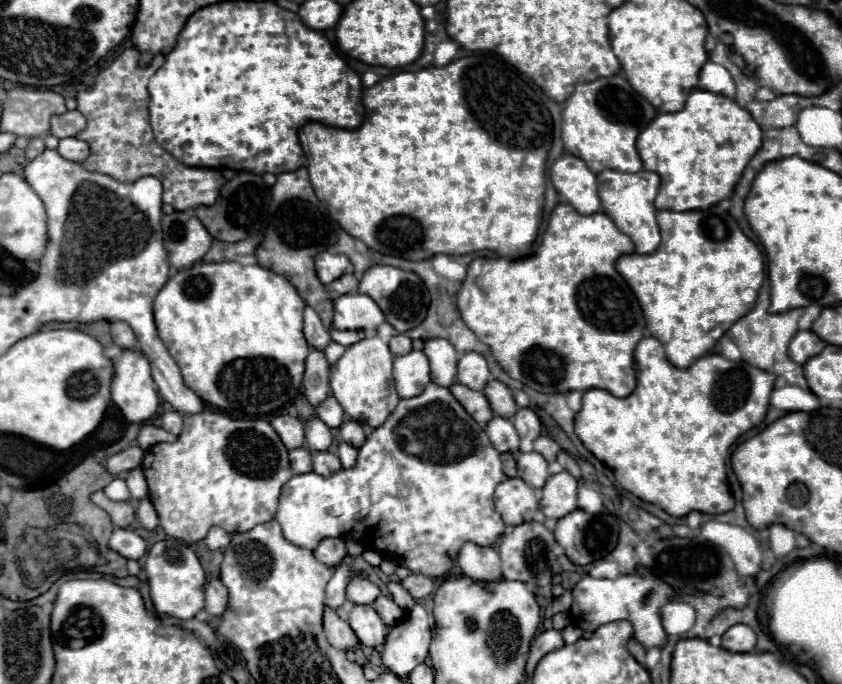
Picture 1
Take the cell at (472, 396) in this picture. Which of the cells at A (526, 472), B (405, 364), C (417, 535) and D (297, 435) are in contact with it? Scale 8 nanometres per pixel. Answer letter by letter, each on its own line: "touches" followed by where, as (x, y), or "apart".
A: apart
B: apart
C: touches (465, 409)
D: apart

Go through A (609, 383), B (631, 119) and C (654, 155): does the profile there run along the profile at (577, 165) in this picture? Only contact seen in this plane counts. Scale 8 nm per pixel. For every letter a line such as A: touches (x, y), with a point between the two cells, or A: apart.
A: touches (583, 213)
B: touches (583, 161)
C: apart

